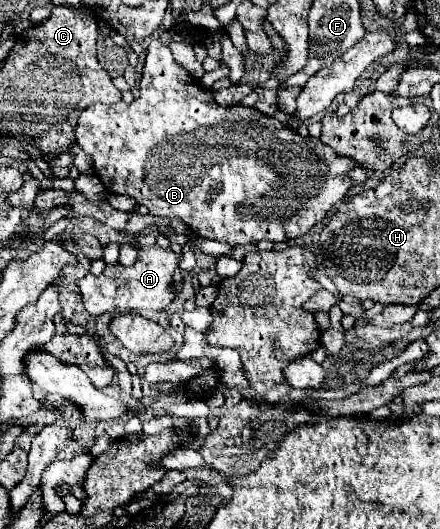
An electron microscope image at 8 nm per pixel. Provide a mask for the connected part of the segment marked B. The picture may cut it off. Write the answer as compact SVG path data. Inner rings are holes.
M152 39L146 49L140 97L130 105L118 101L112 105L96 103L86 107L78 117L76 143L92 157L94 171L110 193L134 197L150 215L178 217L196 235L230 245L258 243L262 239L282 243L304 235L344 199L352 187L346 173L358 167L352 159L336 155L320 139L302 137L256 109L216 105L212 93L202 89L190 73L174 61L172 51L160 39ZM212 181L222 183L222 193L210 193Z

